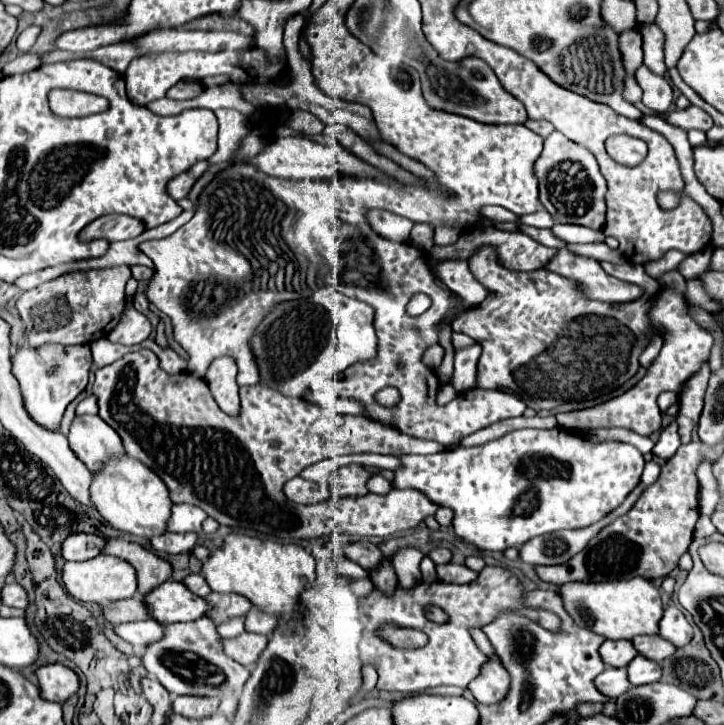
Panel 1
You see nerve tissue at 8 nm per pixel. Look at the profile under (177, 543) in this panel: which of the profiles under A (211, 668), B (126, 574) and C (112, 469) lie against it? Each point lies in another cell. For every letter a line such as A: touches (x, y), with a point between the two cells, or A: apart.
A: apart
B: apart
C: touches (158, 534)

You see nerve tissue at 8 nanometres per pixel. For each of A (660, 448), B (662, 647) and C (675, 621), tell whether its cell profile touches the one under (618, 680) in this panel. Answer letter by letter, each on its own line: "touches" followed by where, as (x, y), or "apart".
A: apart
B: apart
C: apart

